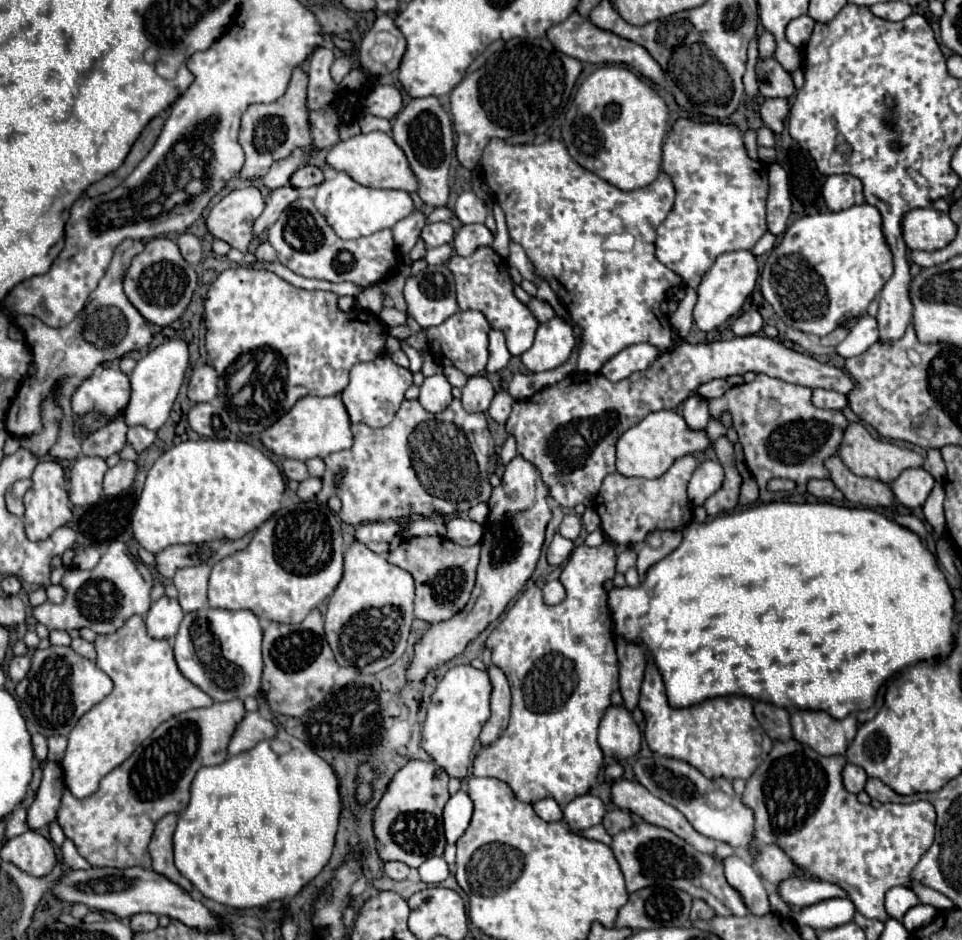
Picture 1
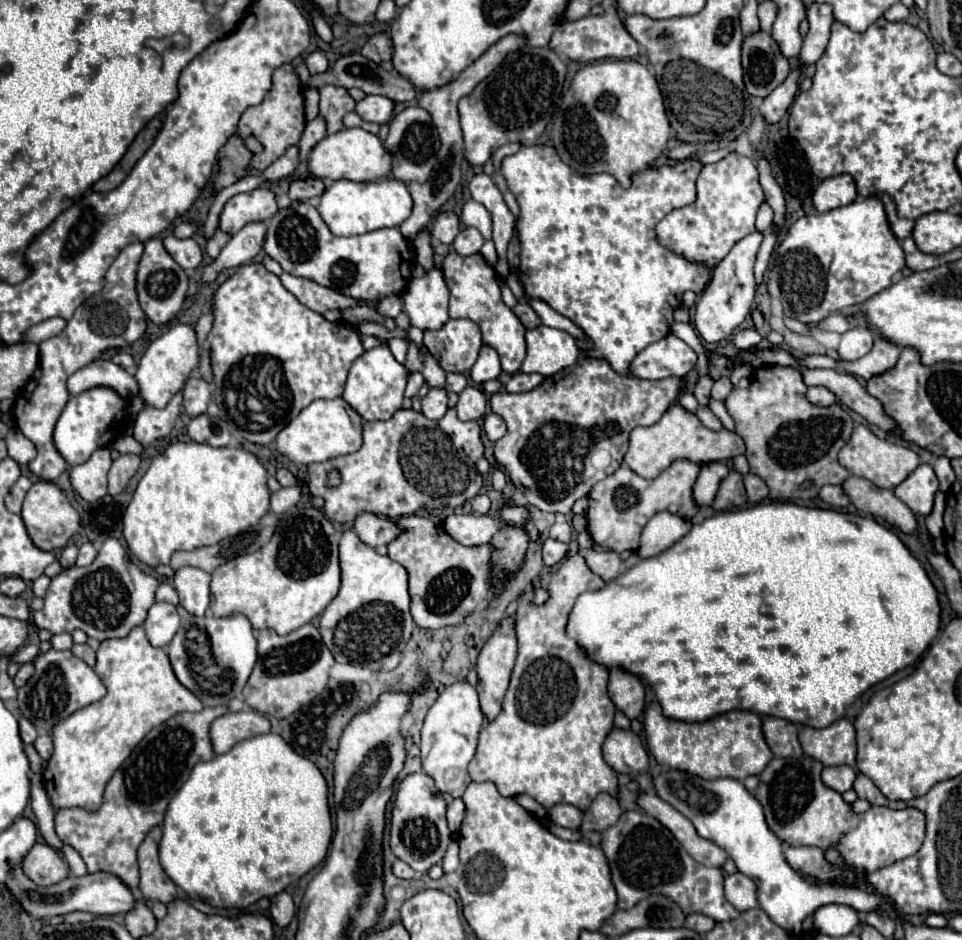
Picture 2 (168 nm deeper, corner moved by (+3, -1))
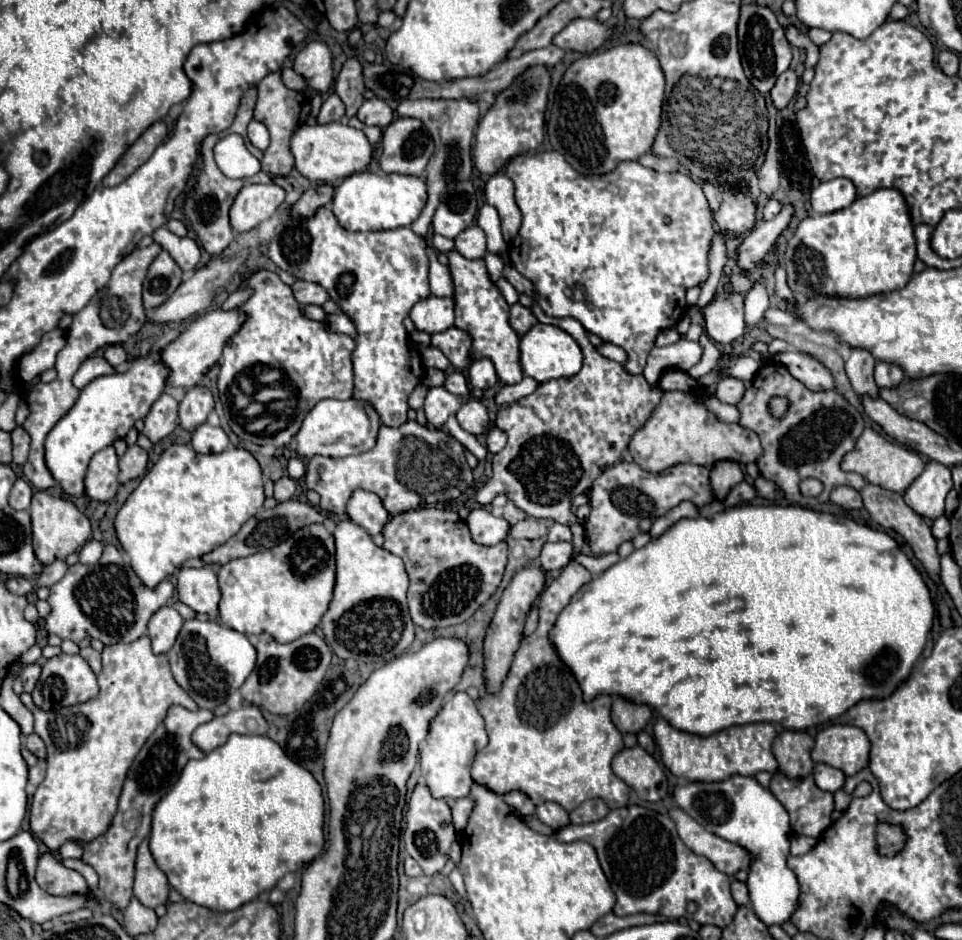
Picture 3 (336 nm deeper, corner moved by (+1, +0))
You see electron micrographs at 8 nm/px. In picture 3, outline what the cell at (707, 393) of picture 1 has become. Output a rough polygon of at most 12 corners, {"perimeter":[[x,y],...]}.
{"perimeter":[[724,377],[714,395],[722,403],[736,405],[746,387],[742,381]]}

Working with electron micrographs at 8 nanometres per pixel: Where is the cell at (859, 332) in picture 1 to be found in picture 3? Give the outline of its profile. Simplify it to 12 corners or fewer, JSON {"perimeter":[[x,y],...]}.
{"perimeter":[[852,349],[846,375],[856,395],[878,399],[876,359]]}

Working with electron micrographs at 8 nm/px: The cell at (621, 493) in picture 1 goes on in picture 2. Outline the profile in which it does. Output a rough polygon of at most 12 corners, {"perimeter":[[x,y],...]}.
{"perimeter":[[676,460],[644,480],[628,466],[596,482],[586,520],[604,550],[636,552],[668,510],[698,512],[700,466]]}

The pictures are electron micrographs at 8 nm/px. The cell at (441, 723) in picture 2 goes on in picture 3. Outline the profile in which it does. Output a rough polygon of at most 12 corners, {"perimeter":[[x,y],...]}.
{"perimeter":[[454,693],[420,753],[436,799],[466,797],[488,735],[476,703]]}

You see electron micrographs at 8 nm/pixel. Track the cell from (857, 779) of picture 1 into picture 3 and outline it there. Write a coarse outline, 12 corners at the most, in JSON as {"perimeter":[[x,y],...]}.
{"perimeter":[[816,763],[816,785],[822,791],[838,791],[846,775],[840,769]]}

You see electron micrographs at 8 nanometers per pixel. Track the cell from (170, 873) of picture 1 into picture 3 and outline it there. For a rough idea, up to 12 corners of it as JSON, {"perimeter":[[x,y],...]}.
{"perimeter":[[138,847],[134,897],[146,907],[166,903],[166,875]]}

